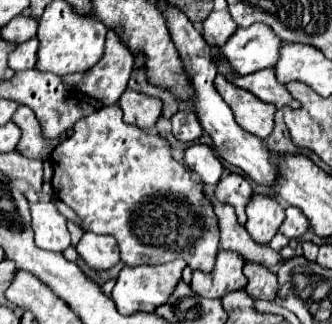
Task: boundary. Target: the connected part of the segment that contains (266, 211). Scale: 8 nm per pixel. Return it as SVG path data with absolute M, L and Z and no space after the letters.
M252 196L248 204L246 230L256 244L268 244L284 222L284 208L270 196Z

